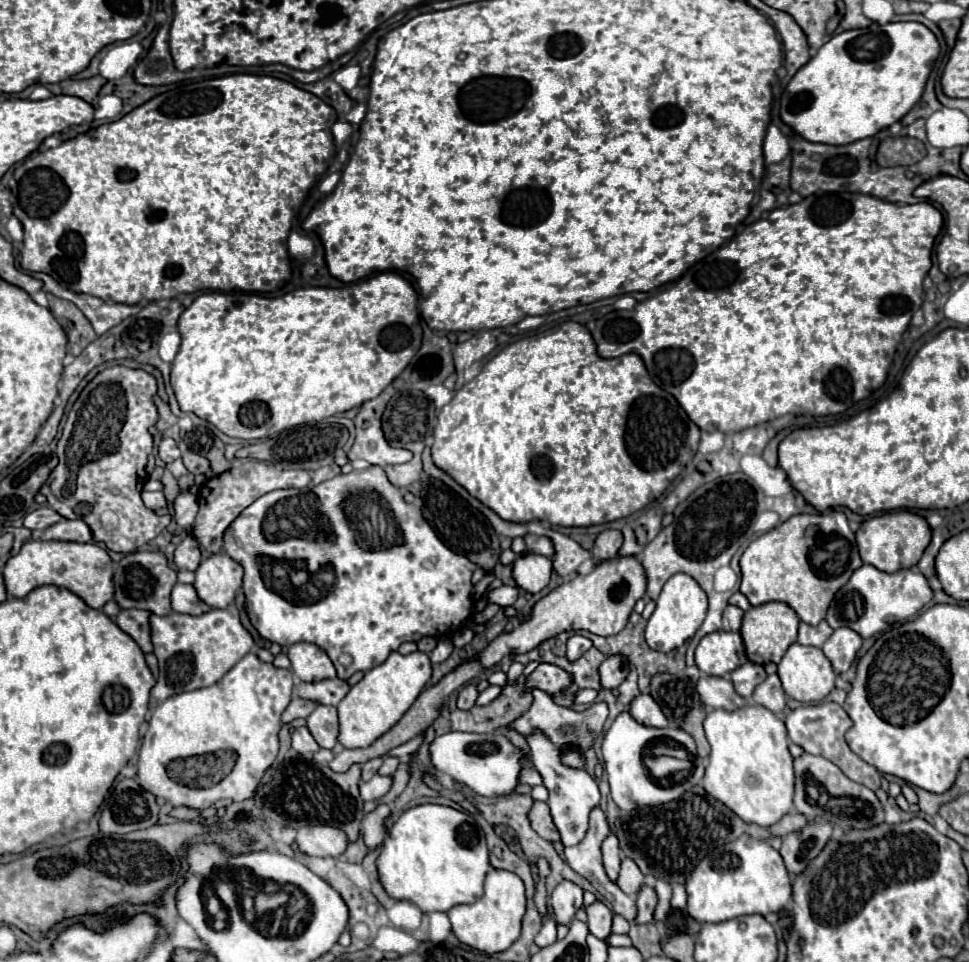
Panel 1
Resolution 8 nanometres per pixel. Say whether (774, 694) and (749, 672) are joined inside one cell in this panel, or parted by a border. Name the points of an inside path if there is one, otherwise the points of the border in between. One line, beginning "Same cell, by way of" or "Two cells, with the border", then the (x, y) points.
Two cells, with the border (751, 703), (752, 695), (754, 694), (756, 687), (758, 687), (760, 683), (764, 682), (764, 679), (766, 679), (767, 675)

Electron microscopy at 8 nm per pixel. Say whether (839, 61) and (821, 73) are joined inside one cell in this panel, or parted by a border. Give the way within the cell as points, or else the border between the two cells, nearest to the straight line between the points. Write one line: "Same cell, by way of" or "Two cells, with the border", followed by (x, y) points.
Same cell, by way of (828, 66)

